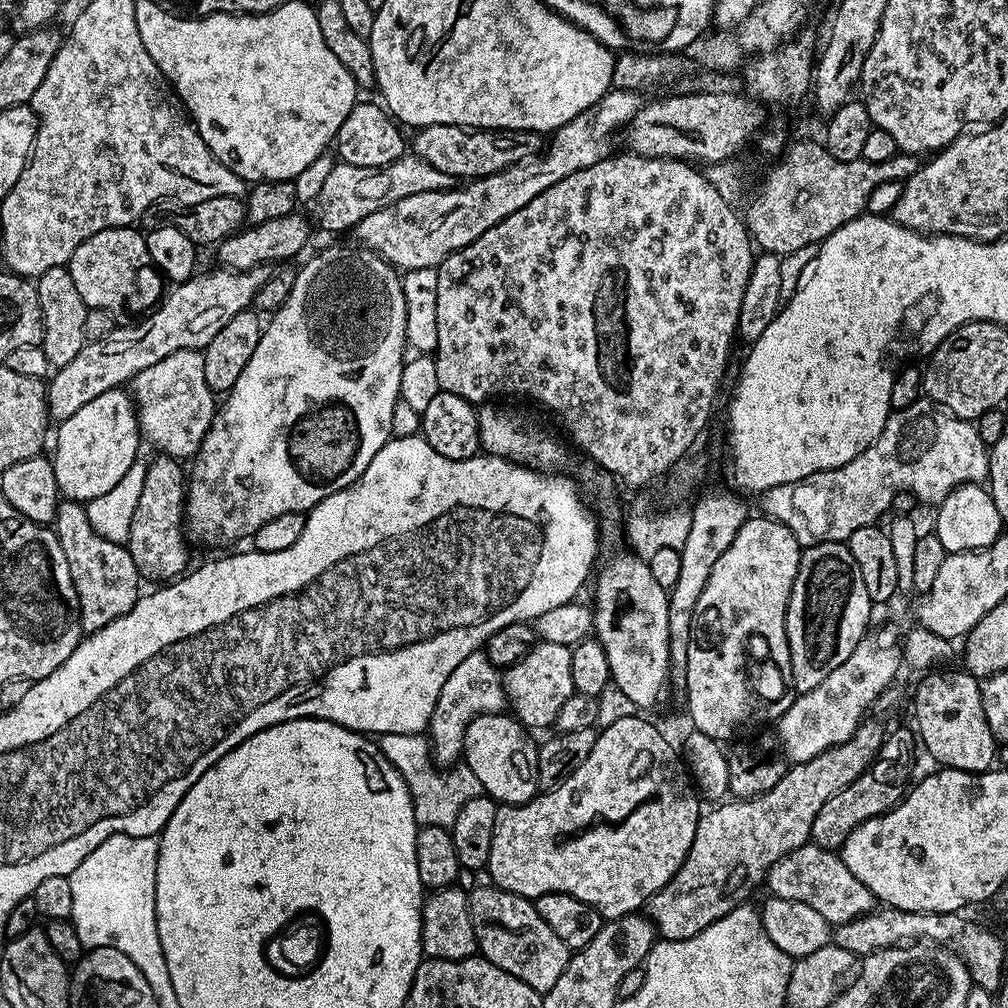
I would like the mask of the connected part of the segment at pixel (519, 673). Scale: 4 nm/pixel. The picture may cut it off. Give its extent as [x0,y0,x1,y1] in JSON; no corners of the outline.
[503,642,576,730]

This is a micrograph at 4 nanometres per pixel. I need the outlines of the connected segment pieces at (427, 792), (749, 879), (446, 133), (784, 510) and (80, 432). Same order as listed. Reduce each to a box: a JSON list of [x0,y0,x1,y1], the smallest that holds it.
[[378,734,485,829],[646,718,886,940],[410,124,542,178],[759,398,989,546],[51,387,142,502]]

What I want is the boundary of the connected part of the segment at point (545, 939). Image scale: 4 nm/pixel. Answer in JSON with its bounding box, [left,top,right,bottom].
[468,883,570,994]

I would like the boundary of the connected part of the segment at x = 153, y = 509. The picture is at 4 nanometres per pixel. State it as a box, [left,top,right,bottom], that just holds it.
[126,454,188,582]

